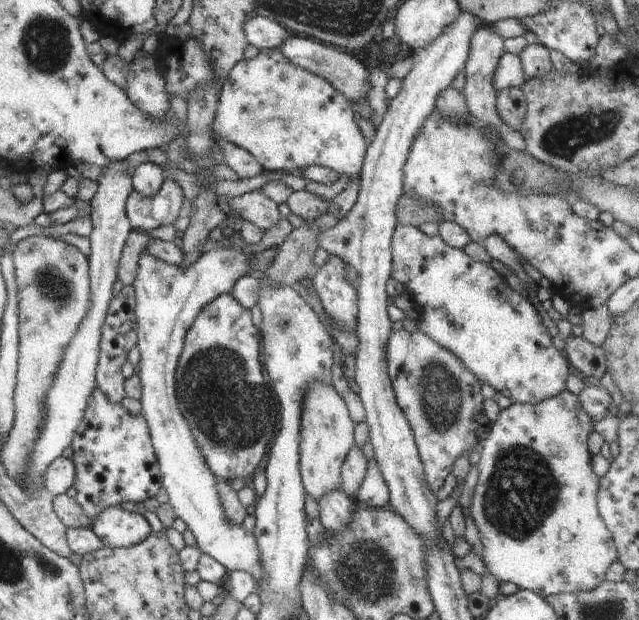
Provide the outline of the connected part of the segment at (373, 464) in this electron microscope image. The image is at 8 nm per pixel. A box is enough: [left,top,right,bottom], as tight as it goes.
[354,457,390,507]

